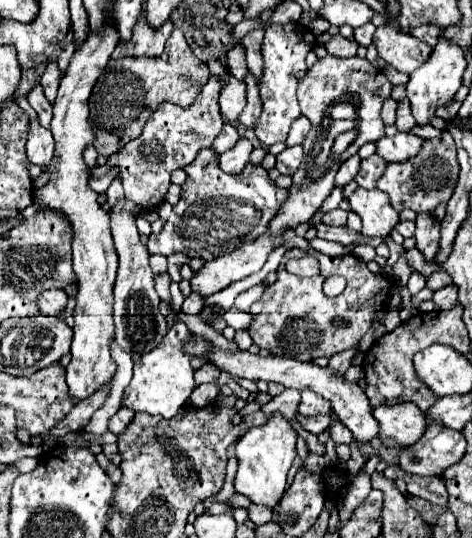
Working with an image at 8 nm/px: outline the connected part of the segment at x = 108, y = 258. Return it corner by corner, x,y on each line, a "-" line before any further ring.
108,27
108,31
88,31
84,43
76,49
66,69
66,75
60,83
58,97
54,103
54,117
50,121
50,131
56,141
52,165
48,167
50,181
34,189
34,199
46,207
58,209
66,213
72,225
72,261
74,273
78,277
78,293
76,293
76,309
74,309
74,339
72,339
72,359
66,365
66,383
72,397
72,403
86,399
96,393
102,385
106,385
116,365
110,357
110,341
114,335
113,323
113,289
114,273
118,271
118,255
114,249
110,219
108,213
98,205
98,193
88,185
88,167
82,159
82,153
94,141
94,131
88,121
88,99
90,91
104,71
120,35

